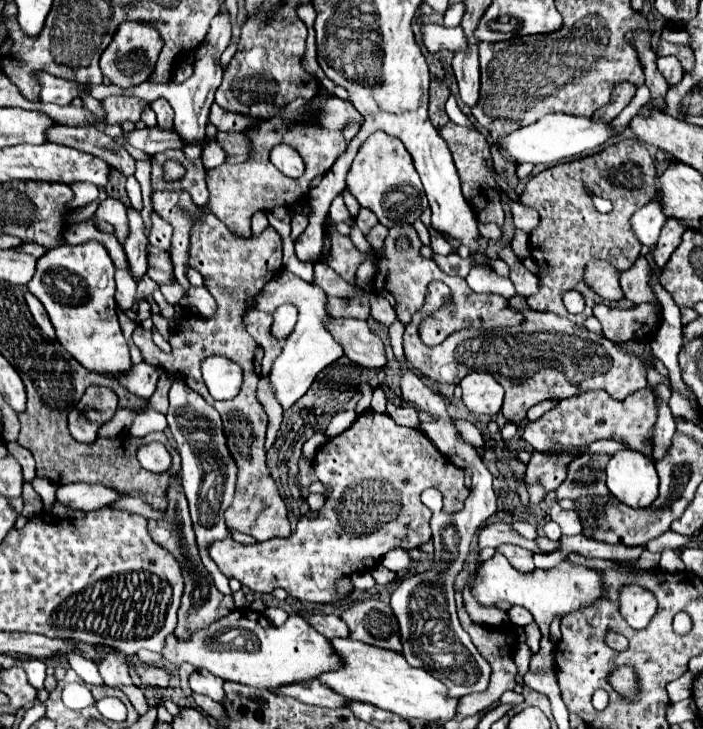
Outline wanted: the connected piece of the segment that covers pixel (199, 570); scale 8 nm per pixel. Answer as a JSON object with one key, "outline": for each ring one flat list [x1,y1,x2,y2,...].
{"outline":[[174,475,170,479,168,485,168,507,162,519,148,521,148,533,152,537,154,543,162,545,166,551,170,551,174,555,174,559,178,561,180,569,182,569,182,577,184,577,184,595,182,595,182,605,178,609,178,625,176,625,176,635,186,639,190,637,192,631,196,631,198,627,206,627,206,623,220,619,224,615,228,615,230,611,234,611,234,601,230,595,222,595,216,585,212,575,206,571,206,567,200,561,198,555,198,545,194,539,194,531,192,531,192,523,190,523,190,515,188,515,188,501,186,495,182,491,182,483,180,477]]}

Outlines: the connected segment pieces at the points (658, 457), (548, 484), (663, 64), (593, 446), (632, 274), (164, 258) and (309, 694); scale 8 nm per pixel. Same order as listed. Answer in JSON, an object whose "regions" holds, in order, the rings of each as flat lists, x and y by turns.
{"regions":[[[660,401,660,409,658,409,658,423,654,425,654,461,662,461,666,455,668,455,668,449,672,445,672,437,676,433,676,423,672,419,672,413,670,413,670,407]],[[562,447,548,449,548,451,534,451,532,459,528,463,528,485,540,485,546,493,554,491,562,479,566,477,566,465,572,461,572,457,548,457,552,451,562,451]],[[658,57,658,71,670,85,678,85,684,77,684,69,674,57]],[[604,439,604,441,594,441,590,443,584,453,614,453,618,449,624,449,624,445,612,441,612,439]],[[644,255,638,257,630,265,630,269,622,271,622,277,620,277,622,291,624,291,626,299,630,299,636,305,640,305,644,301,654,301,656,303,656,297,652,295,652,289,648,287,648,271,650,271,650,265,648,265]],[[150,245,150,267,148,275,158,283,158,285,170,285,174,283,174,267,172,259,168,253,160,253,160,249]],[[316,679,304,681,304,683,280,685,270,691,276,695,286,695,286,697,298,699,300,703,306,703,306,705,318,705,318,707,330,707,330,709,342,707,342,703,346,703,346,697,330,691,326,685,318,683]]]}

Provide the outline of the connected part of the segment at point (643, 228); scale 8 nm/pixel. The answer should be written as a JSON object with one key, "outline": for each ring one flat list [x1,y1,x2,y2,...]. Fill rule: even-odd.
{"outline":[[650,201,648,205,644,205,640,211,634,213,634,219,632,219,634,233,648,247,656,245,664,223,666,223,666,215,664,215,664,209,658,201]]}

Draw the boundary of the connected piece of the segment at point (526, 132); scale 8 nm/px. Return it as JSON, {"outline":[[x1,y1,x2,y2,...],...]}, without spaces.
{"outline":[[554,113,554,115,542,117,534,125,520,127,518,131,502,137,500,149,506,151,518,163,532,163,532,165,540,165,540,163,552,165,554,163,556,165,562,161,570,161,584,151,596,149,598,145,602,145,610,137,614,137,614,133,608,129,606,123,594,123,592,119,586,119,586,117,572,117,572,115]]}

